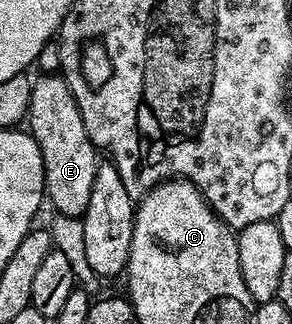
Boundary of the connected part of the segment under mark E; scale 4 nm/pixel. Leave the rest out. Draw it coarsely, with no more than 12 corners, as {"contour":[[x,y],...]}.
{"contour":[[58,73],[32,81],[25,122],[46,201],[82,219],[101,158]]}

